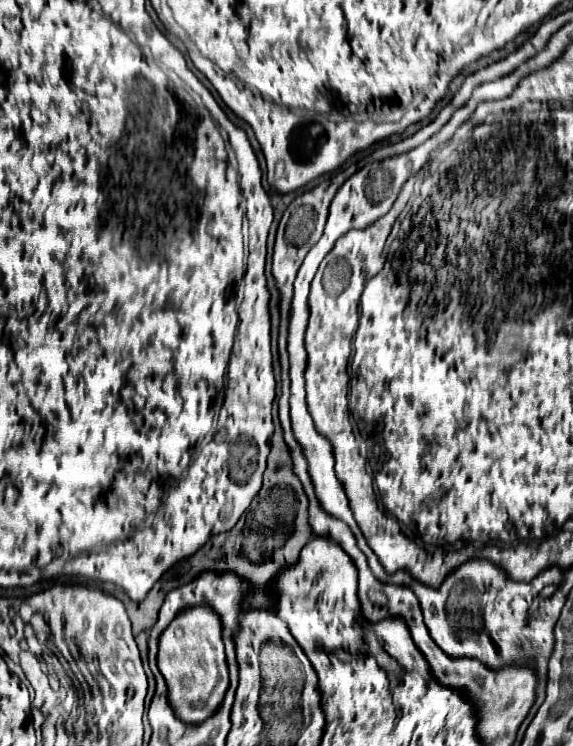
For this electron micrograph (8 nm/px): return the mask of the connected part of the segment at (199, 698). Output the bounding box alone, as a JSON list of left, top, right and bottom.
[158,607,228,725]

